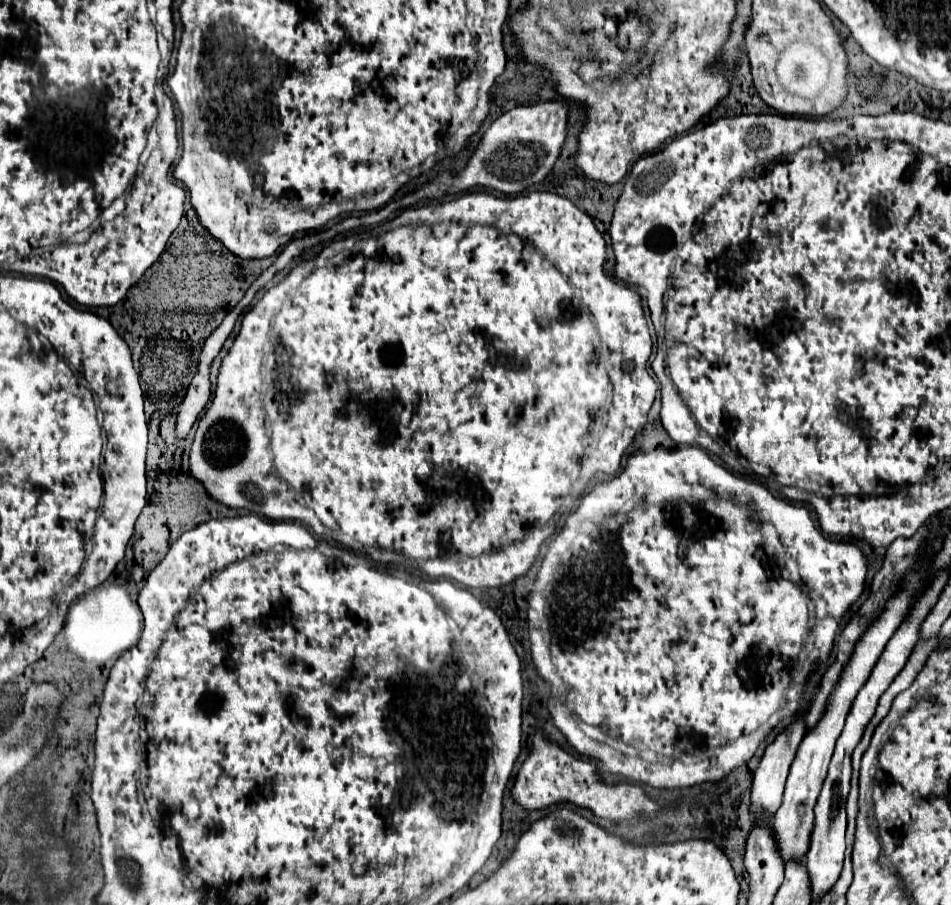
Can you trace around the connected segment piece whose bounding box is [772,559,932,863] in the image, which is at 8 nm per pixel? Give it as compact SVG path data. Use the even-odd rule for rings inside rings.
M932 559L924 561L922 565L922 571L920 573L912 573L906 577L904 581L904 589L898 593L898 597L892 597L886 605L886 609L882 611L880 615L880 621L876 621L864 635L862 639L858 641L856 649L854 649L854 655L850 657L846 669L842 671L842 679L838 681L834 693L830 695L830 703L826 707L826 713L822 717L822 721L804 735L800 747L798 747L798 753L796 753L796 759L792 763L792 769L790 769L790 775L788 775L788 781L786 781L786 791L784 791L784 803L780 805L778 813L774 815L774 821L772 821L772 835L774 835L774 841L778 845L778 853L782 857L782 861L804 861L806 853L808 853L808 847L810 847L810 835L812 835L812 827L814 827L814 805L816 805L816 799L820 795L820 789L822 789L822 783L826 779L826 771L828 771L828 763L830 763L830 757L834 753L834 745L836 745L836 739L840 737L840 731L844 727L844 719L852 707L852 701L854 697L858 695L858 691L862 689L862 685L866 683L866 679L870 677L878 657L882 655L886 643L890 641L890 637L894 635L894 631L900 627L900 623L904 621L904 617L908 615L908 609L914 601L914 595L916 591L922 587L922 579L928 575L928 567L930 567Z

